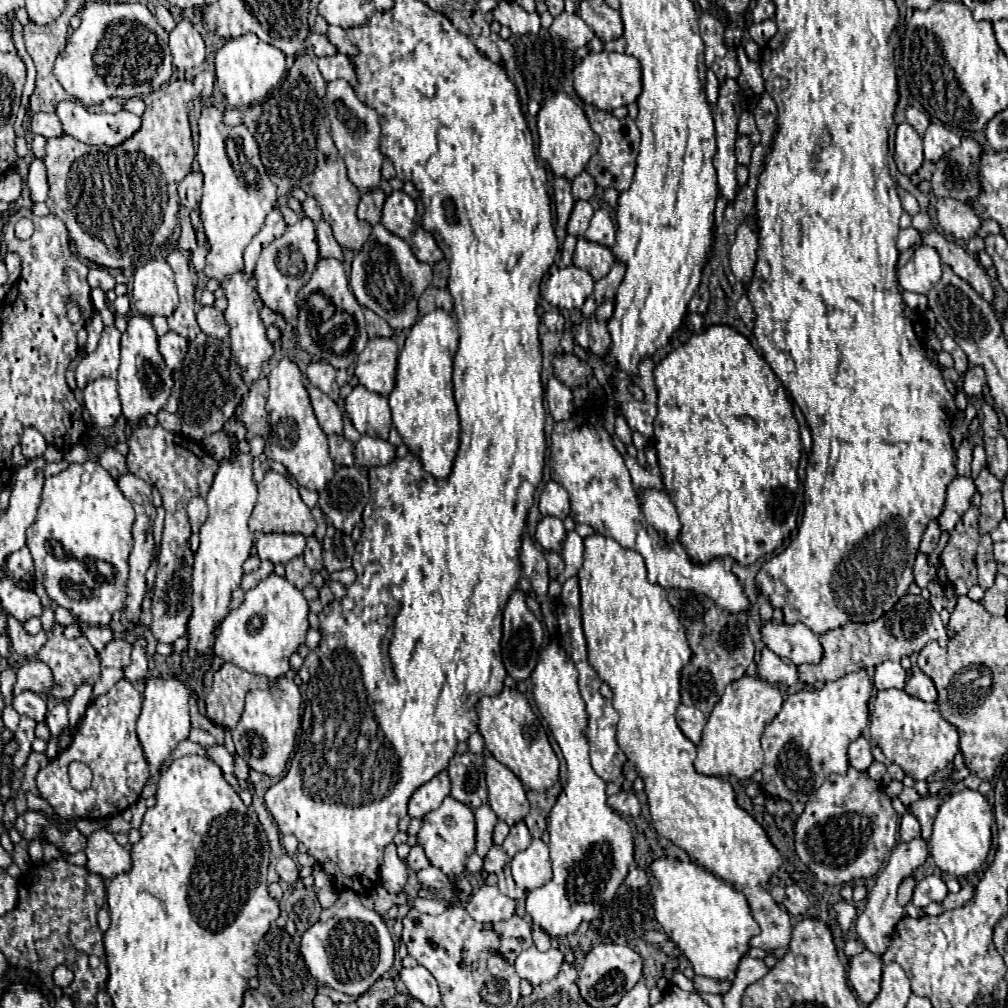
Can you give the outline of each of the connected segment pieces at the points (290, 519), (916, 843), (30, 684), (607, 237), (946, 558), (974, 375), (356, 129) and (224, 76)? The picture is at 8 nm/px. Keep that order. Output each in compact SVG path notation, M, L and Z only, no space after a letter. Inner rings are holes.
M268 470L264 474L264 480L258 484L258 502L250 516L250 530L264 532L264 534L268 534L268 532L286 532L286 534L300 532L300 534L312 536L316 530L316 520L312 516L312 510L302 502L298 488L292 486L284 474Z
M916 838L912 842L900 842L890 860L888 860L888 866L884 868L884 872L876 878L876 884L868 896L868 902L866 902L866 908L864 912L856 918L856 932L858 932L858 938L864 942L866 950L870 950L872 954L876 956L882 956L888 946L890 946L890 936L894 932L894 926L898 924L898 920L904 916L904 910L902 906L896 902L896 890L900 886L900 882L910 876L918 866L924 864L924 860L928 858L928 848L926 848L926 842L922 838Z
M32 658L18 670L18 680L14 684L14 696L18 696L24 690L32 690L40 696L48 696L52 684L54 680L52 680L50 668L44 662Z
M596 210L594 212L584 238L588 242L596 242L596 244L602 244L606 248L614 246L614 242L616 242L616 228L614 228L614 224L612 224L612 220L610 220L606 210Z
M970 512L960 518L960 522L956 524L956 528L950 532L948 544L942 552L942 564L948 572L948 580L954 586L956 596L968 594L968 590L976 584L976 564L974 564L974 556L976 556L976 548L980 542L980 534L978 534L978 512L972 518Z
M974 366L974 368L970 368L970 370L964 374L964 384L962 384L962 388L964 388L964 392L966 392L968 396L978 396L982 394L982 390L984 390L984 382L986 382L984 370L982 370L980 366Z
M334 80L328 84L326 90L328 98L328 118L332 124L332 138L338 150L344 154L344 162L348 168L350 182L360 190L360 194L372 192L380 186L380 166L382 166L382 152L380 152L380 124L378 124L378 112L374 108L368 108L364 102L360 102L352 90L352 86L346 80Z
M252 32L226 40L226 44L216 52L214 64L216 64L216 86L224 94L226 102L234 108L244 108L254 102L260 102L286 76L284 54L278 48L262 42Z

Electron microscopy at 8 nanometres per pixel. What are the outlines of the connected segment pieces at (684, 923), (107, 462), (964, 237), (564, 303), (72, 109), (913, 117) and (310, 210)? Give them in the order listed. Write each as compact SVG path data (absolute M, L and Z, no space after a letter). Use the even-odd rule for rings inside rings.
M672 856L656 858L650 864L650 872L654 914L662 930L678 944L696 974L732 980L740 958L750 948L748 940L760 932L744 894L712 872Z
M106 448L100 454L100 464L112 474L114 480L118 480L120 476L124 476L128 472L128 468L126 468L126 456L122 456L116 448Z
M940 198L936 206L936 218L940 228L948 236L954 236L958 242L968 242L980 230L980 218L966 204L954 198Z
M553 265L549 272L542 290L544 300L566 312L580 310L594 290L592 276L576 266L560 269Z
M60 102L56 108L60 116L64 134L84 142L84 144L106 144L118 146L128 140L142 124L142 120L132 112L118 112L118 114L92 114L88 112L82 102Z
M908 106L908 108L906 108L906 118L908 118L908 124L912 124L914 130L916 130L920 136L924 136L924 132L926 132L926 128L928 128L928 124L930 124L928 114L922 109Z
M308 196L308 198L302 202L302 210L304 210L304 216L306 216L306 218L310 218L312 222L316 222L316 220L320 220L320 218L322 218L320 206L318 206L318 202L316 202L312 196Z

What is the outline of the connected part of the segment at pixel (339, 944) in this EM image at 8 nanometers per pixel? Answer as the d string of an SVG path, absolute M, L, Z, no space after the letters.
M342 890L338 900L322 910L320 920L302 934L300 952L318 984L328 984L350 996L364 994L394 962L394 942L384 920L362 906L358 892L348 890Z

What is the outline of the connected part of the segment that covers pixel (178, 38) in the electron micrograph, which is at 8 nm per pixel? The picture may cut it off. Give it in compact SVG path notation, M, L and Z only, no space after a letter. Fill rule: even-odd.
M180 20L176 28L169 33L168 45L174 56L174 76L192 80L193 76L188 76L190 74L187 73L187 68L200 66L206 58L206 44L202 34L192 26L192 22Z

